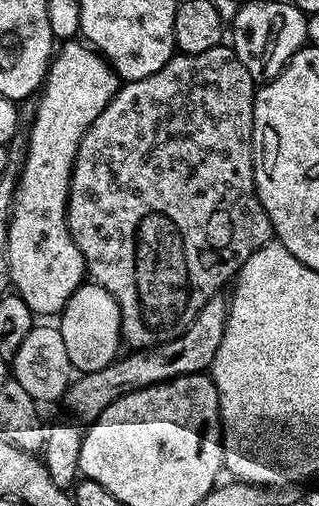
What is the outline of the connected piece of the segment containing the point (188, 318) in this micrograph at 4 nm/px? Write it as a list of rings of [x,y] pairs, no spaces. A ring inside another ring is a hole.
[[[223,44],[216,48],[208,48],[208,52],[200,52],[199,54],[179,54],[175,53],[173,58],[168,60],[168,64],[164,64],[164,68],[160,68],[160,72],[152,72],[152,76],[144,76],[144,80],[136,80],[135,82],[122,82],[118,91],[112,96],[112,100],[104,112],[100,112],[100,116],[96,116],[96,120],[92,120],[92,124],[88,128],[88,132],[84,132],[84,140],[80,140],[80,148],[76,152],[76,160],[72,168],[72,176],[70,177],[70,194],[66,197],[66,223],[68,224],[68,232],[72,236],[72,240],[76,244],[76,248],[80,248],[80,252],[86,261],[86,273],[97,284],[103,286],[108,293],[116,300],[116,304],[120,308],[120,316],[122,317],[122,340],[127,347],[134,350],[145,350],[152,346],[159,346],[168,340],[172,340],[176,336],[180,336],[192,324],[192,320],[196,320],[196,312],[200,312],[200,308],[204,308],[204,304],[208,304],[208,300],[212,300],[219,293],[218,290],[222,285],[229,283],[231,279],[237,275],[238,269],[246,263],[248,256],[252,256],[252,252],[259,250],[265,242],[271,241],[272,231],[270,229],[270,221],[264,212],[264,208],[258,199],[256,192],[256,184],[254,183],[254,92],[256,83],[252,80],[252,76],[248,76],[248,68],[244,68],[244,64],[240,64],[240,60],[236,56],[236,52],[229,45]]]

